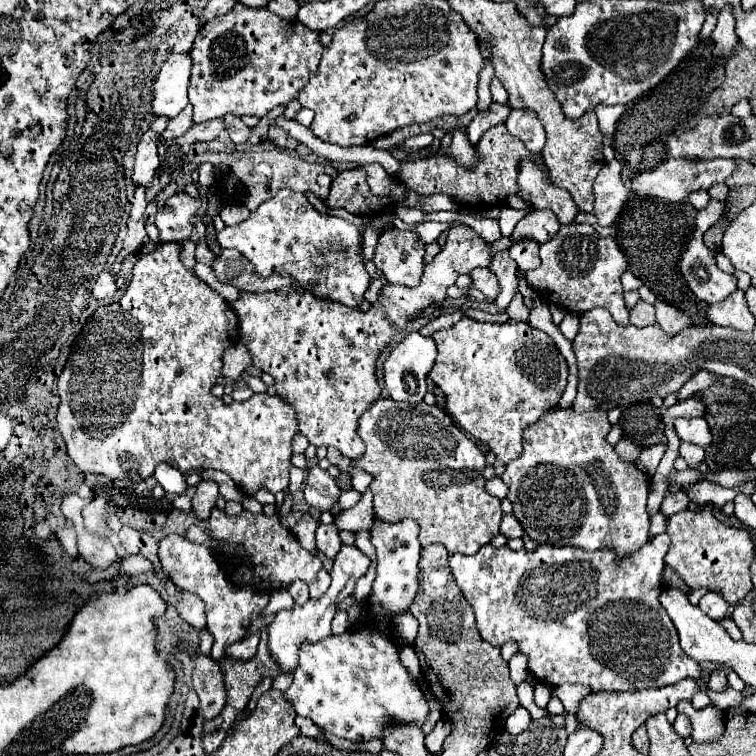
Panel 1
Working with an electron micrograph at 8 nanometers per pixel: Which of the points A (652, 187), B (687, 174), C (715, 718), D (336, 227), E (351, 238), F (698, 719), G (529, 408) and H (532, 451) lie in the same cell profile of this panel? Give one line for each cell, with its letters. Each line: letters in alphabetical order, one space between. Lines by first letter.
A B
C F
D E
G
H

